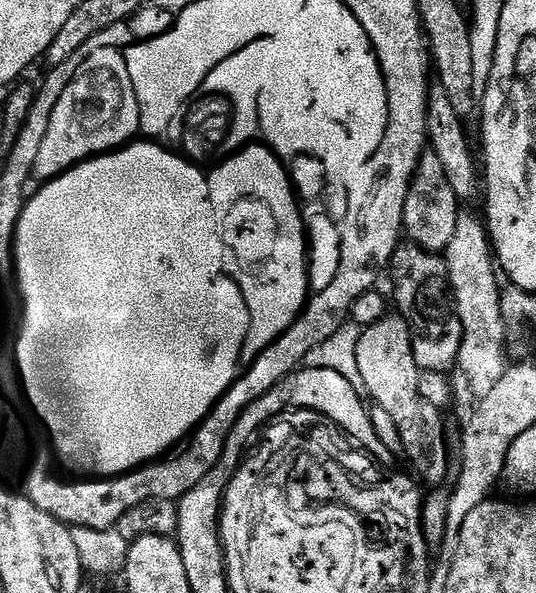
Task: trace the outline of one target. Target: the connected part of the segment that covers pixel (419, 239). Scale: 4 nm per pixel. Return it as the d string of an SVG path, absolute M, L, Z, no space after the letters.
M426 151L420 157L416 173L411 179L408 193L404 198L406 207L402 212L404 233L407 238L421 249L426 249L430 253L443 254L444 250L450 247L450 239L454 239L454 227L458 227L462 201L456 196L454 187L450 187L450 179L446 179L446 167L442 167L442 159L438 159L436 153Z

